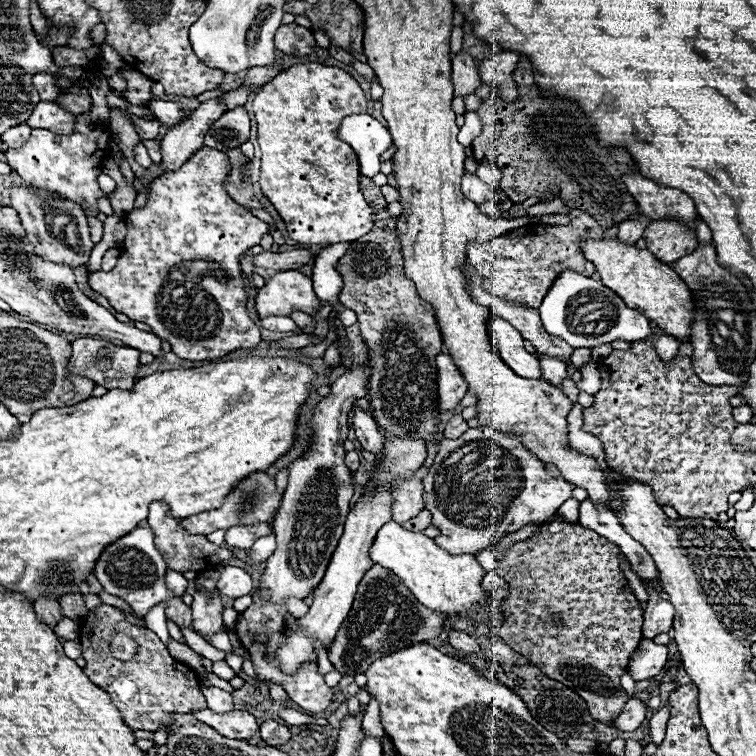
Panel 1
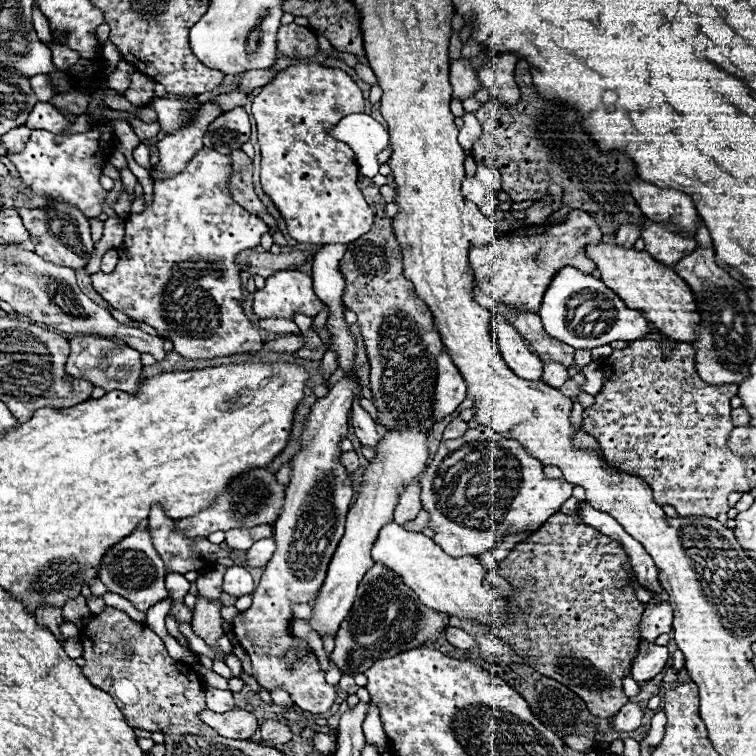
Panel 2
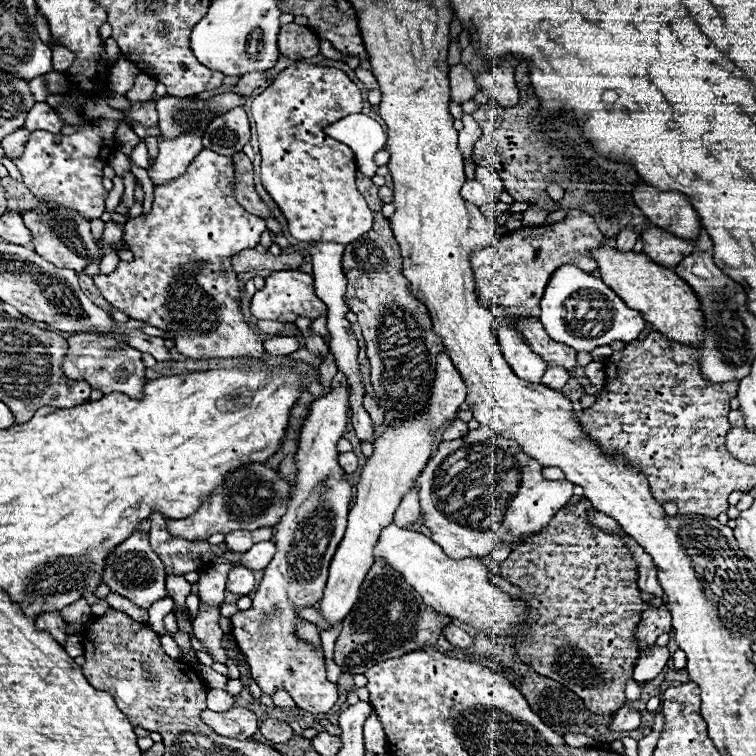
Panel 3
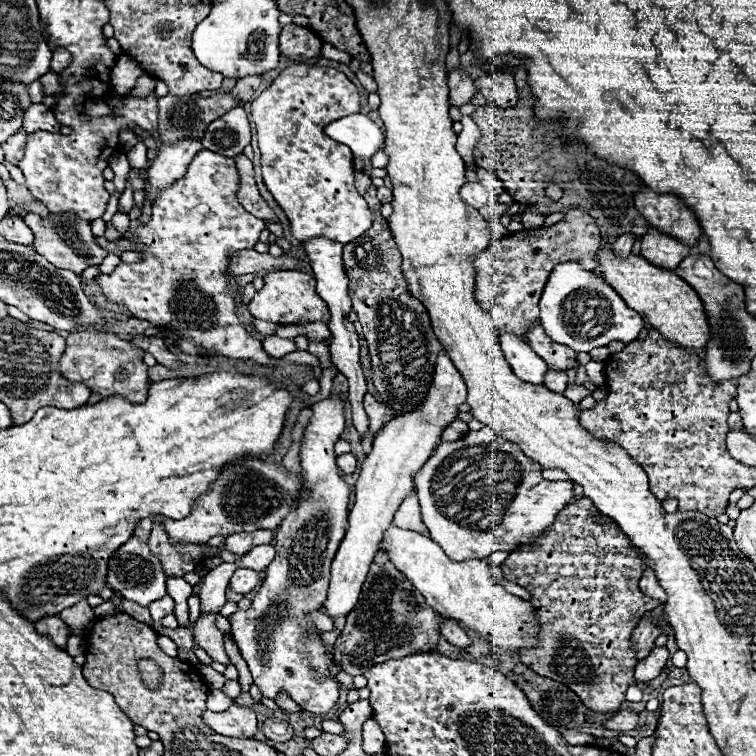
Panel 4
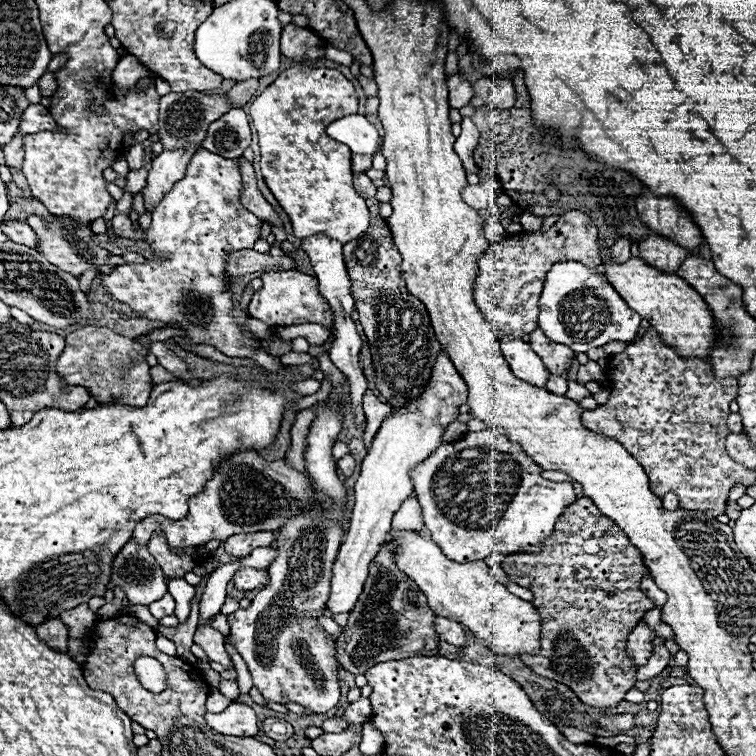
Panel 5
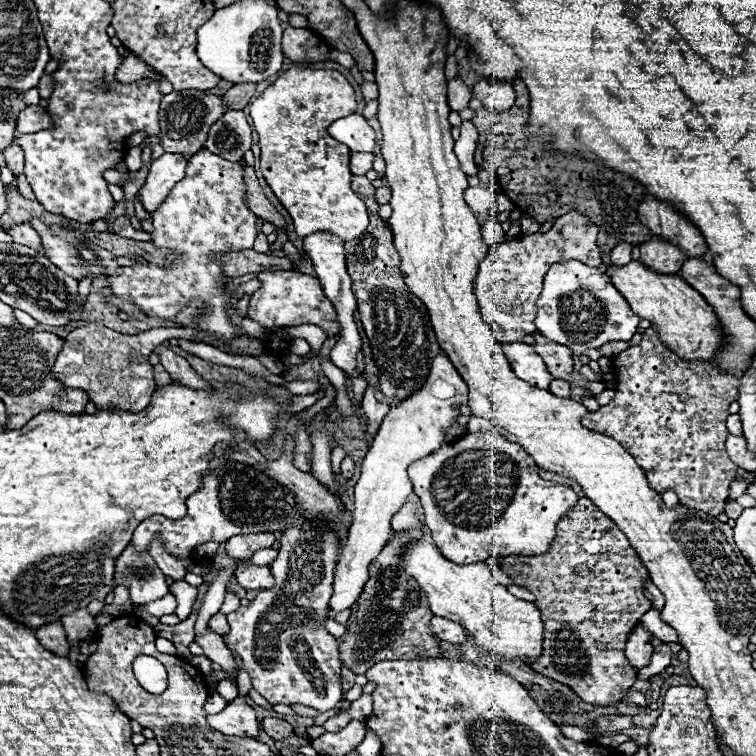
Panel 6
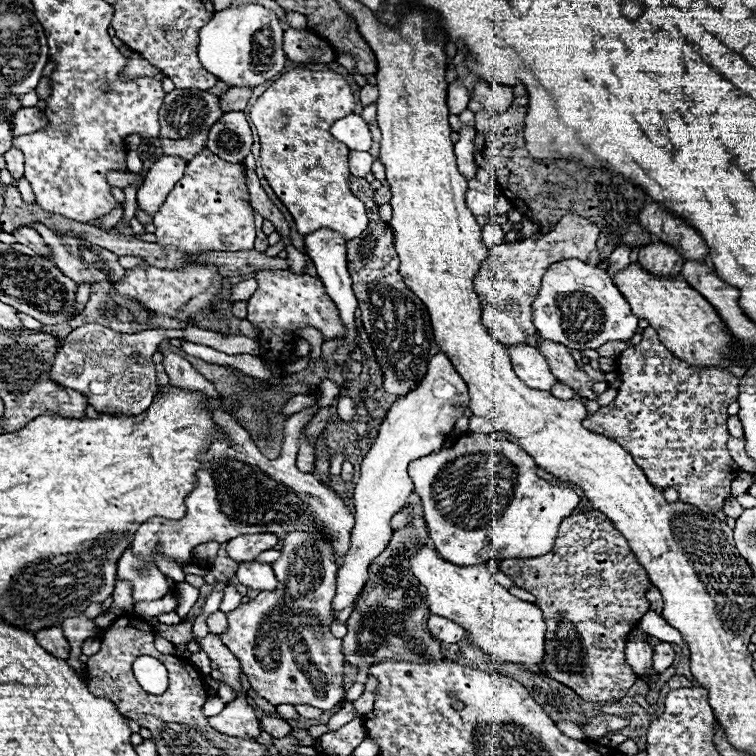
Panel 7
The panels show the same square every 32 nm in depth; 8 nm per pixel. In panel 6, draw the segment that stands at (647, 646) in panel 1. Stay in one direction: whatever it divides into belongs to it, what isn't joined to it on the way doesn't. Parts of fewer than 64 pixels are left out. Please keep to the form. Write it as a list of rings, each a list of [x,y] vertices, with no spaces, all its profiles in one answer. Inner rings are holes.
[[[660,644],[654,648],[654,654],[650,658],[650,664],[644,666],[640,672],[638,672],[638,678],[652,678],[656,674],[660,674],[662,670],[666,670],[672,662],[672,652],[666,644]]]

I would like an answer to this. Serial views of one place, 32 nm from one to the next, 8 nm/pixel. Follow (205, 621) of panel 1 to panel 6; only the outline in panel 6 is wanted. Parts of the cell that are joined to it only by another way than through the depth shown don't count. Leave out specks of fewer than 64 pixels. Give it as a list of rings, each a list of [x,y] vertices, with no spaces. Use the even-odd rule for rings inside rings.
[[[208,628],[204,634],[196,636],[194,642],[200,644],[200,646],[204,648],[204,654],[206,654],[212,662],[220,664],[224,672],[236,672],[236,662],[234,662],[230,650],[226,648],[224,638],[222,638],[220,634],[216,634],[216,632],[212,632],[212,630]]]

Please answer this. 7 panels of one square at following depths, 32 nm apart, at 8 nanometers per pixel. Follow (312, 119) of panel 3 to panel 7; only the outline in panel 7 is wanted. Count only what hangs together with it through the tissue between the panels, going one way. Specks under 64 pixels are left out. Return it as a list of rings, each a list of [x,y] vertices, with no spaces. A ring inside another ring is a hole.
[[[294,68],[290,72],[280,74],[280,78],[250,108],[250,118],[260,136],[260,148],[262,148],[260,158],[262,158],[264,178],[272,186],[274,194],[282,200],[282,204],[292,214],[292,218],[296,222],[296,230],[302,236],[306,236],[314,230],[320,230],[320,228],[330,228],[330,230],[338,232],[344,240],[352,240],[352,238],[360,236],[368,226],[364,202],[360,198],[356,198],[348,188],[348,178],[350,178],[348,154],[350,154],[350,150],[346,144],[332,140],[332,134],[328,132],[328,128],[336,120],[350,116],[354,112],[354,106],[356,106],[356,100],[354,100],[352,88],[344,80],[344,76],[340,76],[338,72],[332,72],[332,70],[314,72],[314,70]]]

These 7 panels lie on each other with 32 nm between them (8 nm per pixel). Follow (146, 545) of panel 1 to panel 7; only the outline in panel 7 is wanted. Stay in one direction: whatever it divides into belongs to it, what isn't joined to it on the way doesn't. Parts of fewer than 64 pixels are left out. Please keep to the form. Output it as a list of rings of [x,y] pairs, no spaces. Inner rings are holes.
[[[126,548],[116,564],[116,580],[126,580],[132,584],[134,602],[150,602],[168,594],[170,584],[166,576],[156,568],[152,560],[142,560]]]

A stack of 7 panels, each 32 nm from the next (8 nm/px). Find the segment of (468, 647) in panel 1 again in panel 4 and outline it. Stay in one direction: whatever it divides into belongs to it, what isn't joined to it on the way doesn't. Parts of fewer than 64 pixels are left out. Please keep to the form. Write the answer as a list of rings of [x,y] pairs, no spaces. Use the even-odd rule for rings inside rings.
[[[442,620],[440,634],[454,646],[470,646],[472,644],[470,636],[454,620]]]

